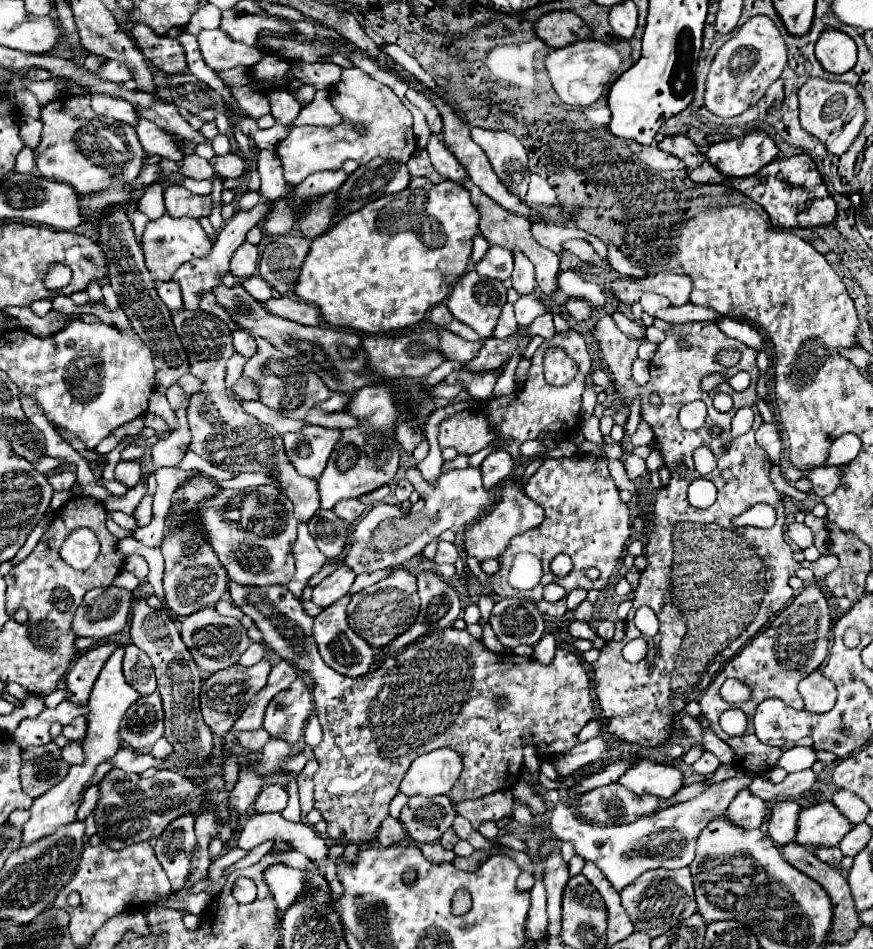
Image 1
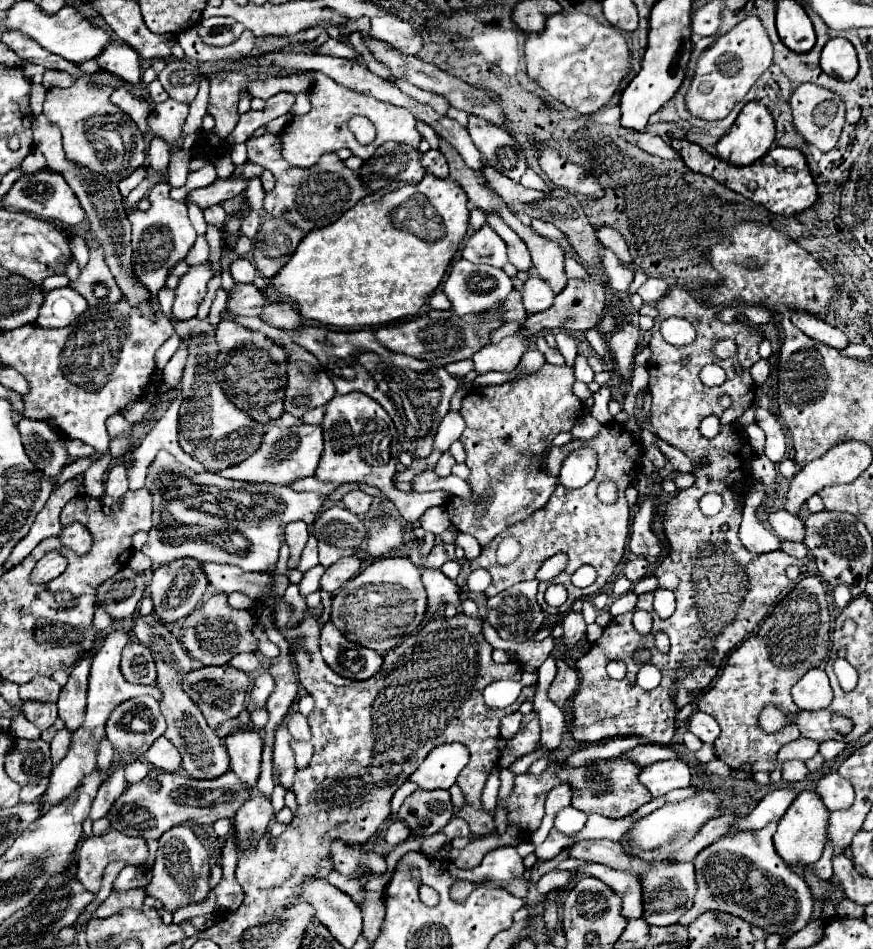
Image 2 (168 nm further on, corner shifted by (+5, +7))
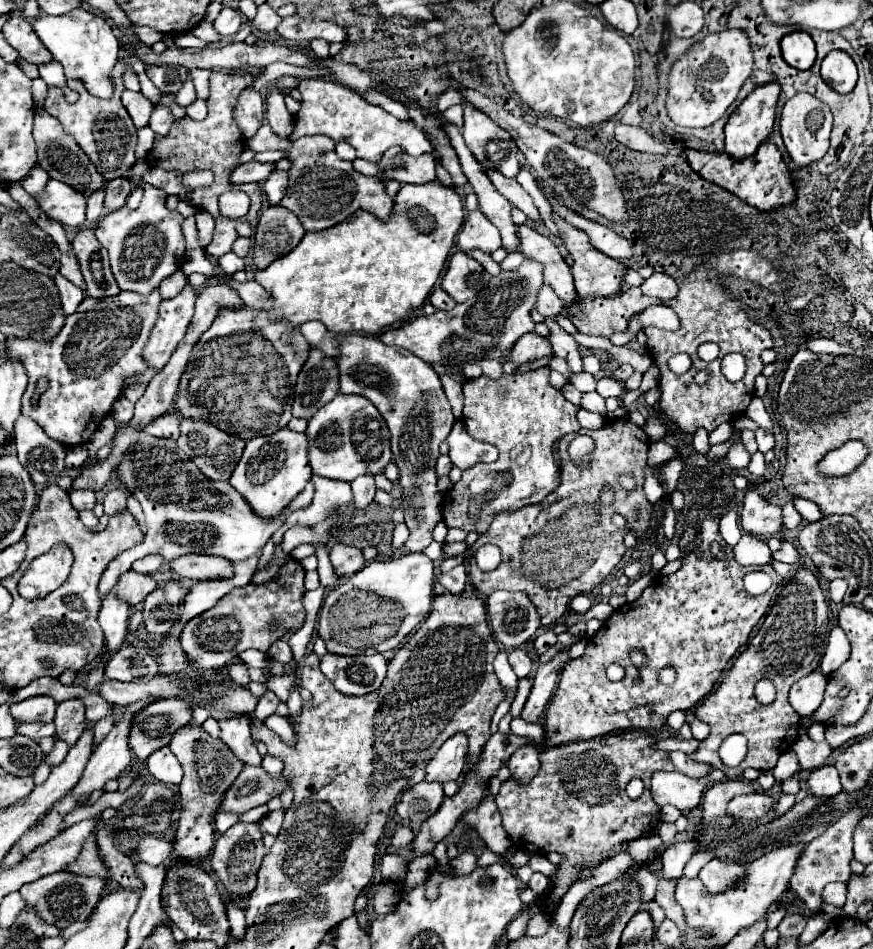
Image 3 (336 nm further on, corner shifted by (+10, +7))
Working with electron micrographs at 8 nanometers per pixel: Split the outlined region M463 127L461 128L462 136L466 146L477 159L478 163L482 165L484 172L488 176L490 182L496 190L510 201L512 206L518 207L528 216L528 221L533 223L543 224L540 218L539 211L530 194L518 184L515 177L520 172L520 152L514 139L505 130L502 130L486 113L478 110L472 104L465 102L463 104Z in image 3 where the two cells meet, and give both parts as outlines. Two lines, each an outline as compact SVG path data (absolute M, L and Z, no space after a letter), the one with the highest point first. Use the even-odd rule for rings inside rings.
M463 104L463 127L462 136L466 146L477 159L478 163L485 169L494 169L505 177L515 178L520 172L520 152L514 139L505 130L502 130L486 113L478 110L472 104Z
M483 168L483 170L486 172L486 175L496 190L498 190L503 197L506 197L512 206L516 206L520 211L523 211L523 213L528 216L528 221L543 224L532 197L518 184L515 178L505 177L502 173L494 169Z

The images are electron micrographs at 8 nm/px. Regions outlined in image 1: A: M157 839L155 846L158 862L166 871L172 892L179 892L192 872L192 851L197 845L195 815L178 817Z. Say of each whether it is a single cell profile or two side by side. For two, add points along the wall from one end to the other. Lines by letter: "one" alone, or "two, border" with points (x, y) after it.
A: one

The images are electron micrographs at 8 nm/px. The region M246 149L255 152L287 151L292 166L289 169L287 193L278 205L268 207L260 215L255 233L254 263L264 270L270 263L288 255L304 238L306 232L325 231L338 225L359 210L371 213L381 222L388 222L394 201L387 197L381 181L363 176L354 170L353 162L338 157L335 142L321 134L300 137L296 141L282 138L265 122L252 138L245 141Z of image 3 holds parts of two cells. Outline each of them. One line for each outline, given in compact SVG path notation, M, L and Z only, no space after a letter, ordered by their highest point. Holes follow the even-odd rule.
M265 122L252 138L245 141L246 149L255 152L287 151L292 166L289 169L287 193L280 205L294 213L306 232L325 231L338 225L359 210L371 213L381 222L388 222L394 201L387 197L381 181L363 176L354 170L353 162L338 157L335 142L321 134L300 137L296 141L282 138Z
M280 204L268 207L258 220L255 233L254 263L264 270L270 263L288 255L306 233L298 217Z

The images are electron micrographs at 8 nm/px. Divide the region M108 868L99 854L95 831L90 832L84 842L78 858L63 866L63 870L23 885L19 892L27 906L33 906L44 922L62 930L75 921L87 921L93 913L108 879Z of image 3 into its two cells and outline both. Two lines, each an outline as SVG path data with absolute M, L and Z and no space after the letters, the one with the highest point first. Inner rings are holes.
M95 831L89 833L78 858L63 866L63 872L86 877L98 876L103 880L108 879L108 868L99 854Z
M57 871L33 883L23 885L19 892L27 906L33 906L44 922L62 930L75 921L87 921L93 913L105 888L105 880L98 876L86 877L68 872Z

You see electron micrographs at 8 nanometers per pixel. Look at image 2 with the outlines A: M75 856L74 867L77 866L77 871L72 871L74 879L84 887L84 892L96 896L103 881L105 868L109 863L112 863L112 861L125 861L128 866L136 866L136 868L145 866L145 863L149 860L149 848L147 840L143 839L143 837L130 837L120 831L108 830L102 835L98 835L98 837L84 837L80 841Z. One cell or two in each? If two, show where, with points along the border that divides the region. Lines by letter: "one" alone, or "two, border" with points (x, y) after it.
A: one

